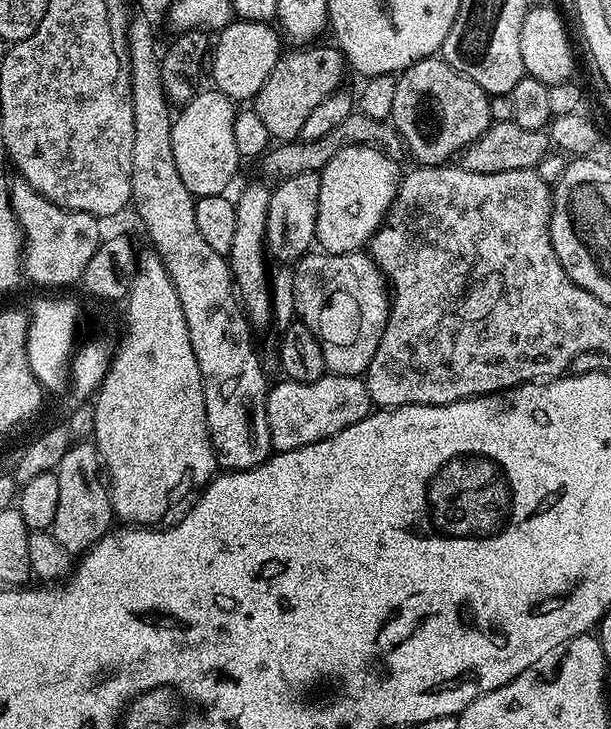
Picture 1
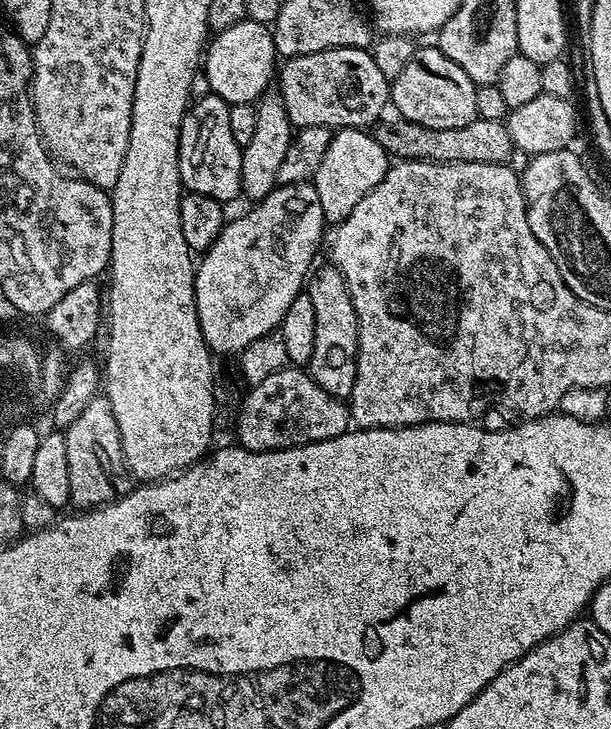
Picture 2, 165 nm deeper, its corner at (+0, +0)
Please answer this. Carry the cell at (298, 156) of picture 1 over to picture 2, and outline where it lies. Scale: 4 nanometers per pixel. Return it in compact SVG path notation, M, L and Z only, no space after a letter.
M403 118L397 121L397 124L392 125L381 123L374 132L376 141L388 151L389 157L396 160L429 160L443 164L461 160L462 162L502 164L511 161L511 156L514 156L508 125L504 122L490 122L477 118L466 126L454 130L434 130L412 124Z

